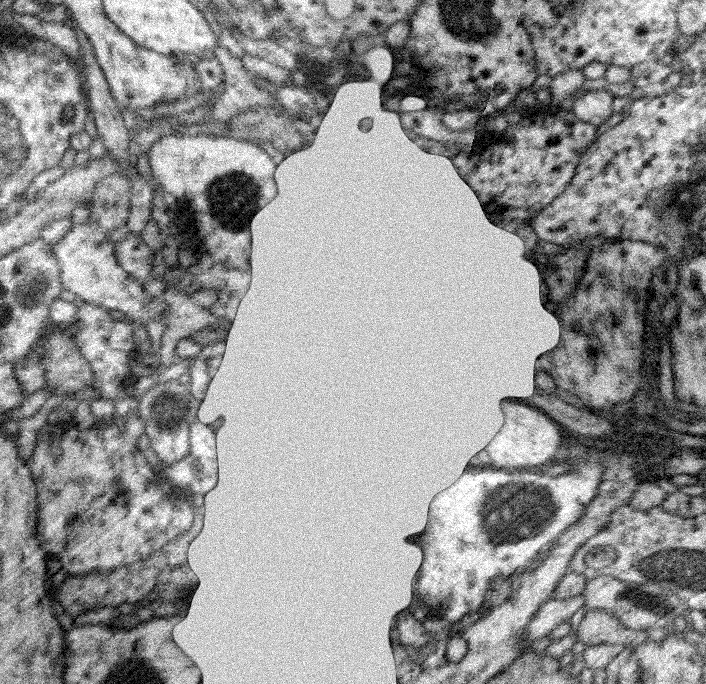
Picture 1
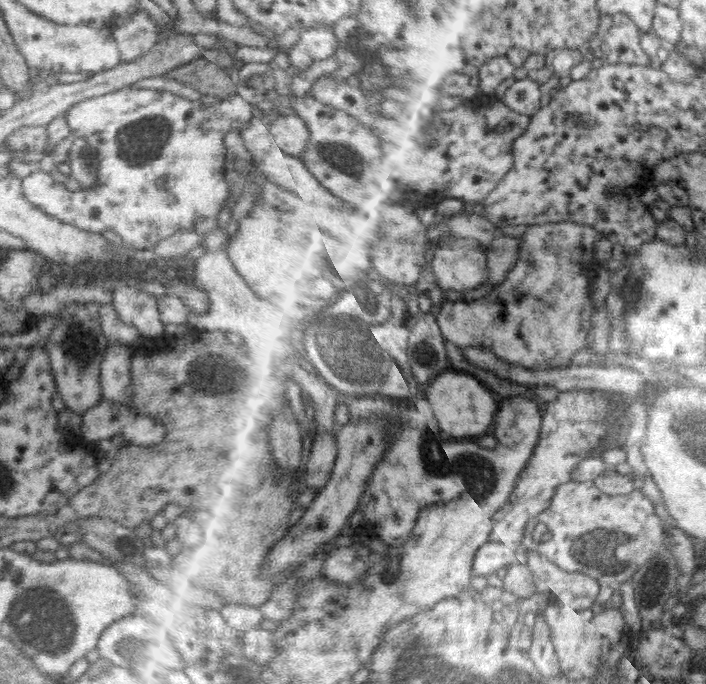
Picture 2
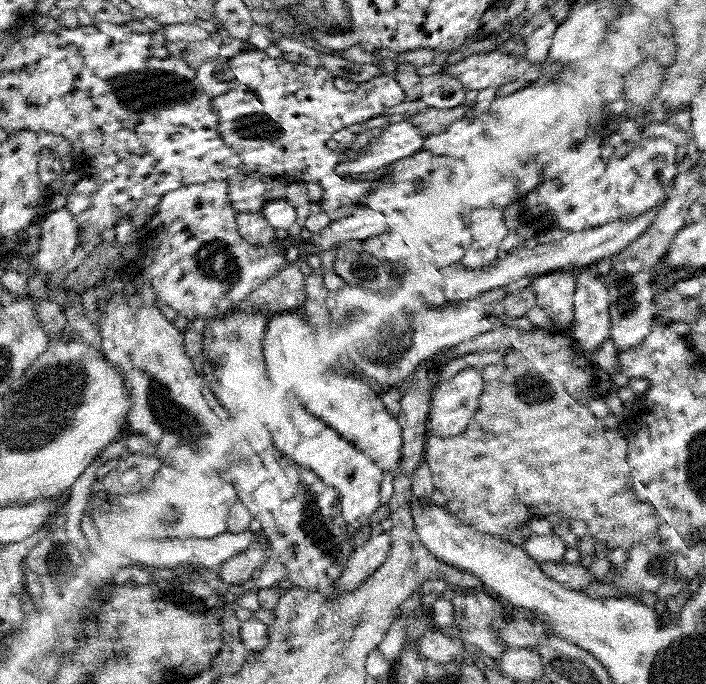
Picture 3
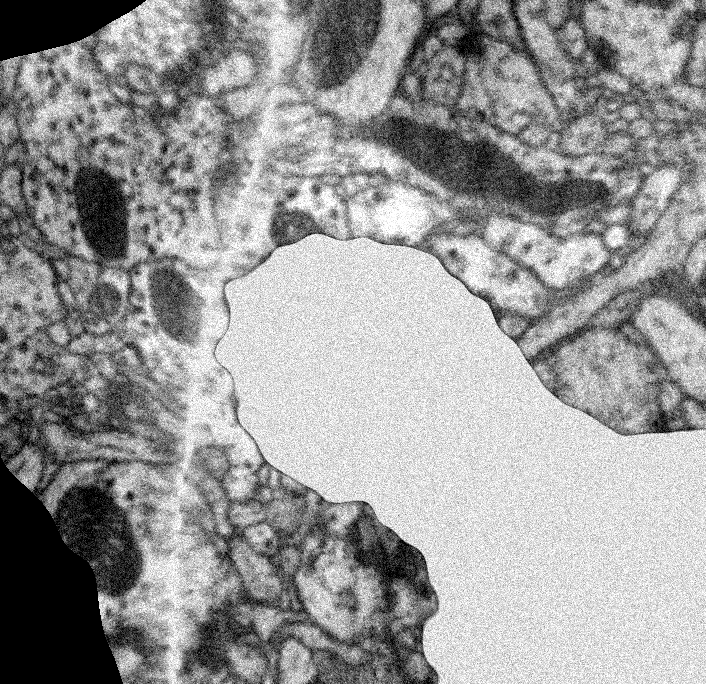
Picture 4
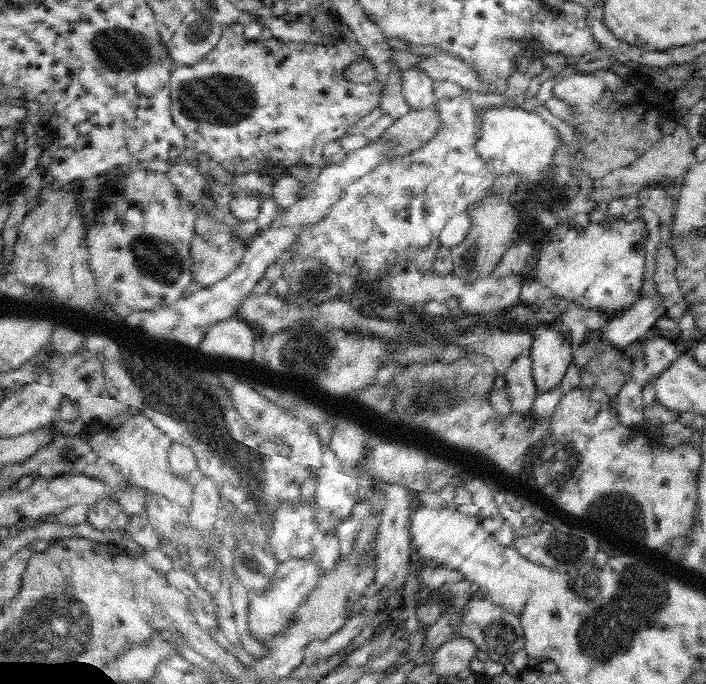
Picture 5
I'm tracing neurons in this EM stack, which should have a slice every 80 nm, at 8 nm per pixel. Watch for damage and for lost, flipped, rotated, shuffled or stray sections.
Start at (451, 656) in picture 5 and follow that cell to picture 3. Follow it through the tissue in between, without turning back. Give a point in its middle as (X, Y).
(520, 665)

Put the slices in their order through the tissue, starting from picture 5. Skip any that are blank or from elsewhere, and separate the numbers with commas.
5, 4, 3, 2, 1

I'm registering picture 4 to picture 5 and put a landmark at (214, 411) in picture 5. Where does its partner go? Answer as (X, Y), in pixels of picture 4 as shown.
(513, 205)

